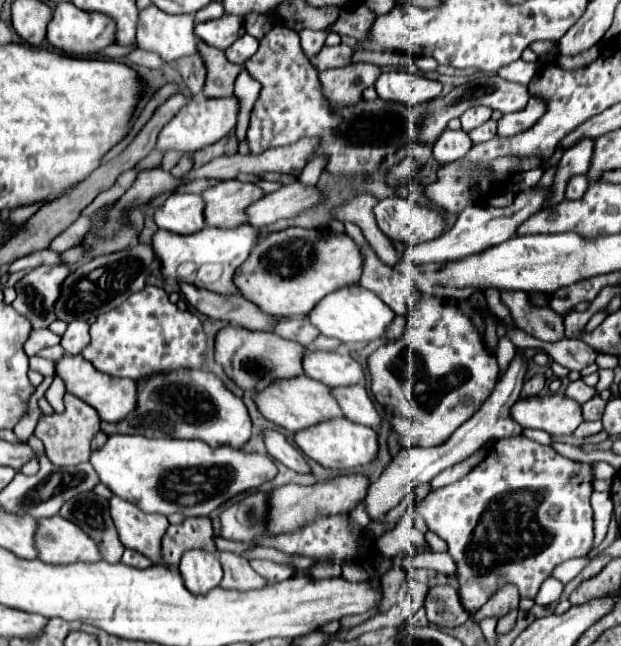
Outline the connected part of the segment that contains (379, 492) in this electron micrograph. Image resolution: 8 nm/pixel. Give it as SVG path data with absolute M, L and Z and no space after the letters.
M516 355L510 361L506 373L496 383L492 395L480 407L480 411L472 419L468 419L462 427L458 427L444 445L438 445L438 447L412 447L412 449L402 449L398 455L394 455L392 461L388 463L388 467L382 471L380 479L370 483L370 487L368 487L364 507L366 507L366 513L368 513L370 521L380 521L388 511L392 511L400 503L402 497L406 497L408 493L414 493L414 489L418 485L432 481L440 471L444 471L444 469L468 459L470 455L474 455L480 447L484 447L488 443L488 439L492 439L492 437L502 439L502 437L522 435L522 427L510 417L510 409L520 399L520 389L524 385L526 367L528 367L528 363L524 361L524 357Z

